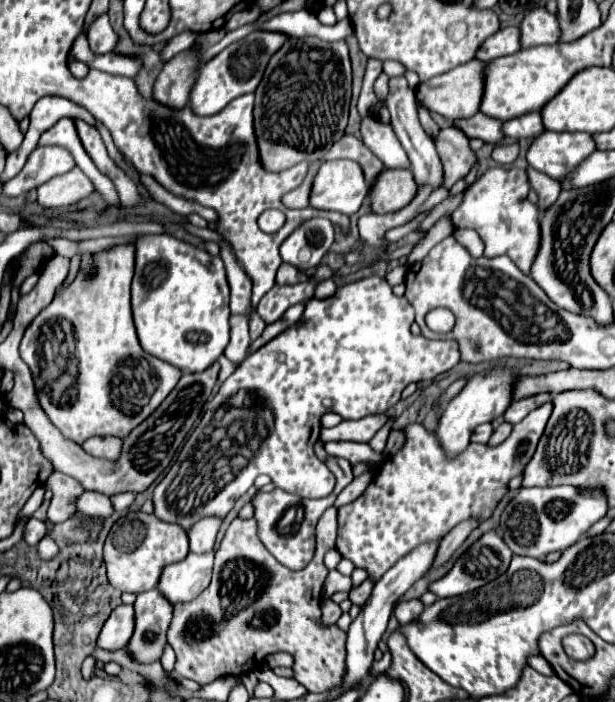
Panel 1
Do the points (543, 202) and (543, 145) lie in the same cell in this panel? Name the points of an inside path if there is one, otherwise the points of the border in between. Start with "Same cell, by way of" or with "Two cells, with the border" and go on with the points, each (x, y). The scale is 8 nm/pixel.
Two cells, with the border (529, 165), (532, 166), (532, 168), (539, 170), (540, 172), (545, 172), (554, 180), (559, 181)

